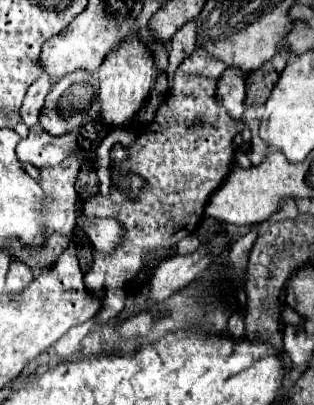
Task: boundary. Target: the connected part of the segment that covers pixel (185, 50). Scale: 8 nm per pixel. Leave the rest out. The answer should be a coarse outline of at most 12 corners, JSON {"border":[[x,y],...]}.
{"border":[[196,23],[178,29],[170,41],[169,89],[182,59],[196,49]]}

